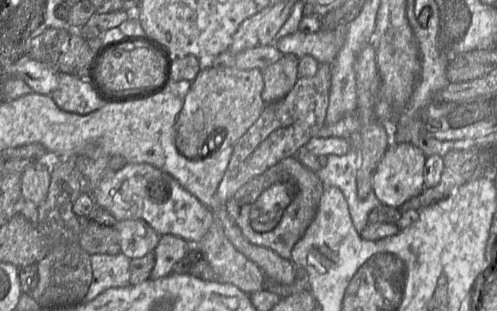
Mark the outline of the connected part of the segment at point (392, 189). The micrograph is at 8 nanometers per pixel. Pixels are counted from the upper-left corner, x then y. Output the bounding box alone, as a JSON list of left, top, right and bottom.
[372,142,427,208]

